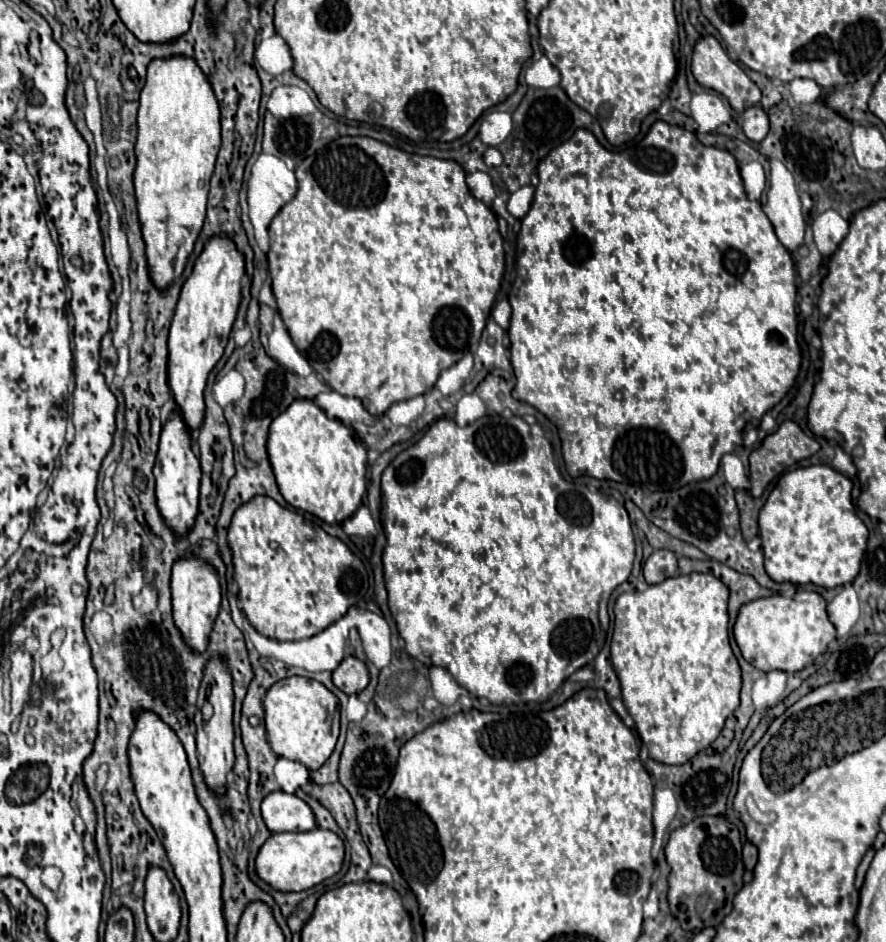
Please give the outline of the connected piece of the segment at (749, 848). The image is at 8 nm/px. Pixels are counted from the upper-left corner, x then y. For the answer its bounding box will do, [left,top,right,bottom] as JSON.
[742,843,758,871]

